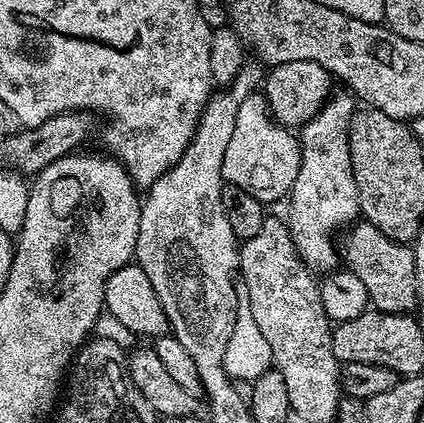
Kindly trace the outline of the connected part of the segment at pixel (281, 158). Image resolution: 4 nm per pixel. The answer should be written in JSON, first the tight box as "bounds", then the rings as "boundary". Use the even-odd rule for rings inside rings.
{"bounds":[220,91,299,203],"boundary":[[[254,91],[242,99],[242,107],[238,107],[238,119],[234,123],[234,135],[230,135],[230,144],[226,146],[220,168],[220,176],[225,182],[242,187],[242,191],[250,191],[250,195],[260,201],[271,203],[291,194],[294,179],[298,179],[299,166],[299,136],[273,117],[268,110],[268,100],[259,92]]]}

